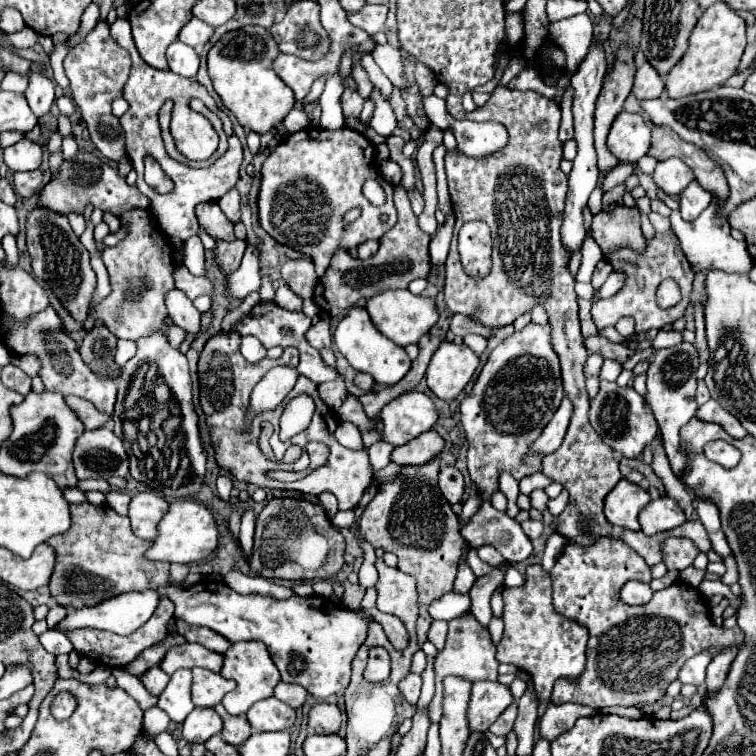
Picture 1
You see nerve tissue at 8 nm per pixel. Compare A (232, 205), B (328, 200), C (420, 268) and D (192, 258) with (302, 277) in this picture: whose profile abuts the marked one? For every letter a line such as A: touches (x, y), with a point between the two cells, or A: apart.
A: apart
B: touches (313, 265)
C: touches (314, 287)
D: apart

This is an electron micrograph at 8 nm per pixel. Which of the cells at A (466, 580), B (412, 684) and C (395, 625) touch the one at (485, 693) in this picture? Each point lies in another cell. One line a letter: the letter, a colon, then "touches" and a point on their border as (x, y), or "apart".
A: apart
B: apart
C: apart

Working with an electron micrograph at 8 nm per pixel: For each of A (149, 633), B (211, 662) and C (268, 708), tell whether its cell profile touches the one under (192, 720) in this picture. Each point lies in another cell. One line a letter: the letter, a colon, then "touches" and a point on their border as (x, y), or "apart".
A: apart
B: apart
C: apart

